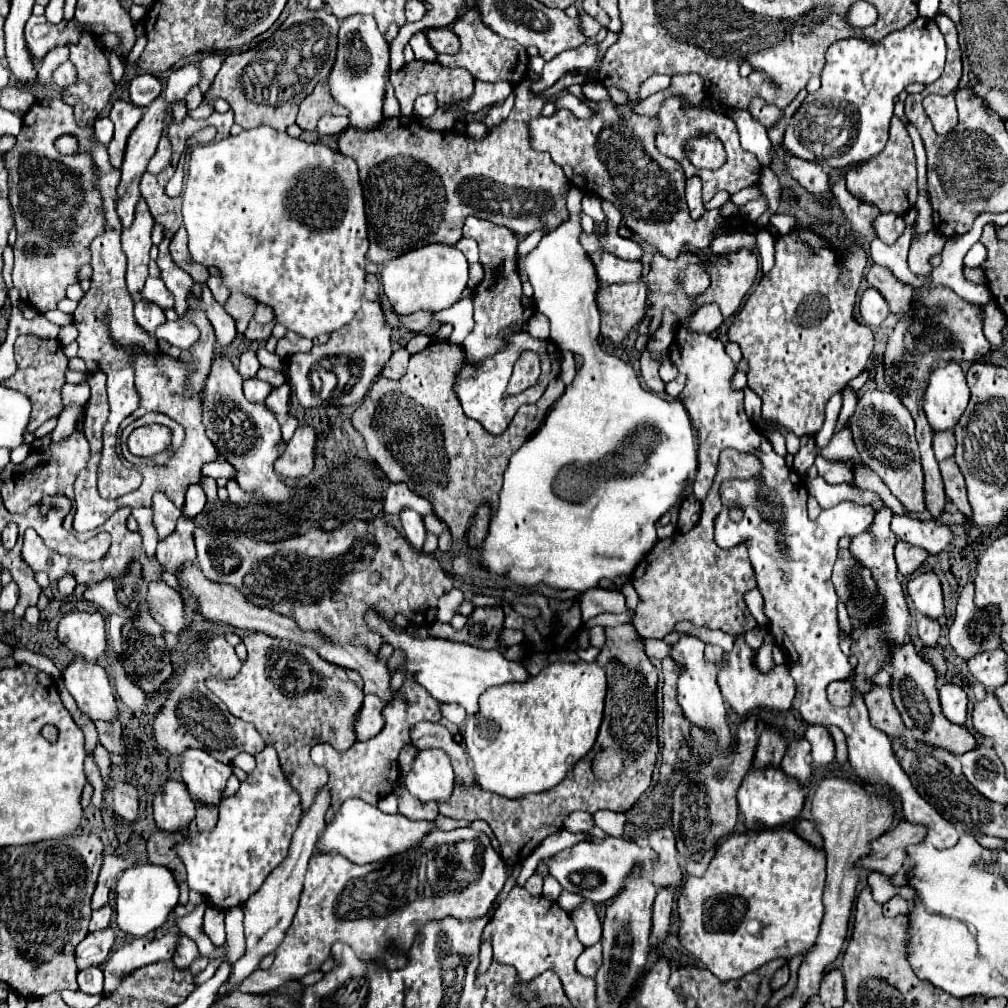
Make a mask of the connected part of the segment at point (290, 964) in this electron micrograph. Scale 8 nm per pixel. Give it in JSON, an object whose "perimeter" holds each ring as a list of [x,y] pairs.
{"perimeter":[[[479,834],[475,840],[485,844],[479,880],[459,892],[443,894],[437,890],[435,882],[427,882],[425,850],[421,846],[363,866],[349,862],[343,854],[313,854],[305,874],[305,888],[301,892],[297,914],[285,934],[285,940],[275,952],[273,966],[266,970],[257,969],[239,988],[243,992],[263,994],[285,982],[299,980],[305,974],[319,970],[323,962],[331,958],[335,942],[349,944],[367,964],[381,962],[389,970],[405,968],[409,962],[407,952],[427,922],[443,918],[481,918],[503,888],[509,874],[505,864],[499,862],[499,854],[491,846],[491,838],[487,834]]]}

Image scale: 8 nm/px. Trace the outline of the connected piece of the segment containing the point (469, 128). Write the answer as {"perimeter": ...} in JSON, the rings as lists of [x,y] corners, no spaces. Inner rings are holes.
{"perimeter":[[[471,122],[466,124],[466,132],[476,140],[482,140],[489,132],[489,128],[480,122]]]}

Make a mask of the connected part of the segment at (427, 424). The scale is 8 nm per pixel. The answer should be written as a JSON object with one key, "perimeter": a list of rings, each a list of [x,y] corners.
{"perimeter":[[[433,340],[425,350],[411,356],[407,374],[401,380],[379,378],[353,412],[353,426],[363,434],[371,458],[377,460],[393,484],[405,482],[411,490],[427,498],[451,534],[459,534],[453,536],[455,540],[467,536],[479,506],[489,504],[491,516],[497,512],[503,472],[511,454],[521,448],[527,436],[539,430],[547,410],[565,390],[561,378],[551,380],[545,394],[535,404],[521,406],[505,434],[495,436],[463,412],[455,392],[463,364],[465,352],[459,344]]]}

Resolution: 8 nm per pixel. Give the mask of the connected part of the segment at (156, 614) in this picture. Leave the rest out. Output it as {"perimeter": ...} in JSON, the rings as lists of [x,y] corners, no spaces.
{"perimeter":[[[165,582],[149,584],[149,612],[173,636],[181,636],[185,624],[185,602],[181,594]]]}

